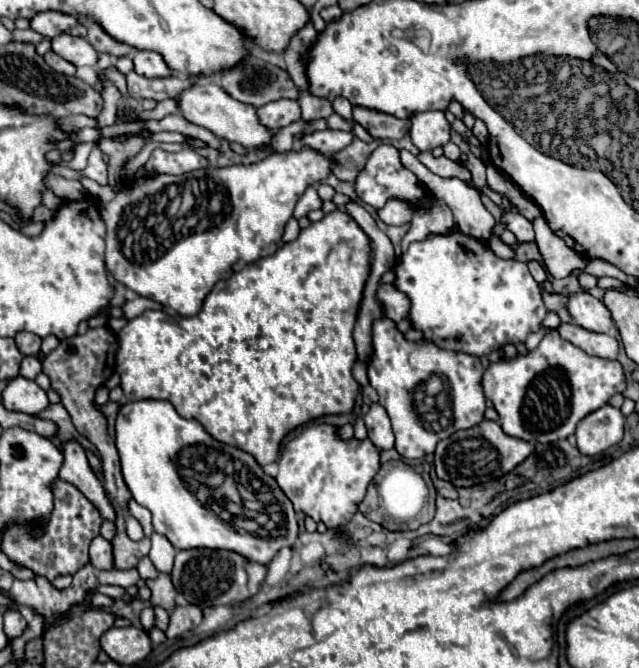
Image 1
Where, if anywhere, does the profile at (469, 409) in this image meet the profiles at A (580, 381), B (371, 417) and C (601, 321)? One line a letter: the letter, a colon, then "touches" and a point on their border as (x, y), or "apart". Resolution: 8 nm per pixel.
A: touches (481, 385)
B: touches (390, 421)
C: apart

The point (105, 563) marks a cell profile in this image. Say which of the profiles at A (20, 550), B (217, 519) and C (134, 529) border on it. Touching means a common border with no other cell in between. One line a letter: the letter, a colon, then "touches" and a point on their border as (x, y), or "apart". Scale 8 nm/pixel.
A: touches (89, 547)
B: apart
C: apart

